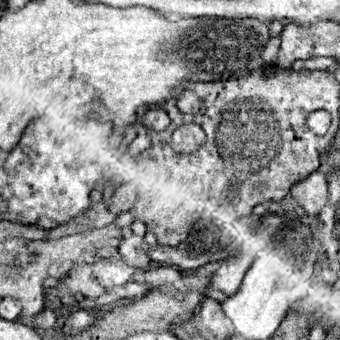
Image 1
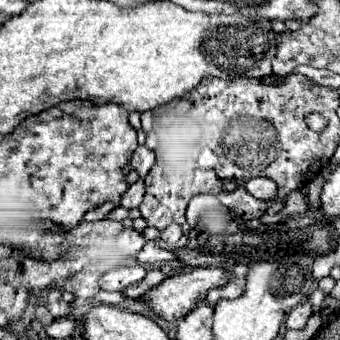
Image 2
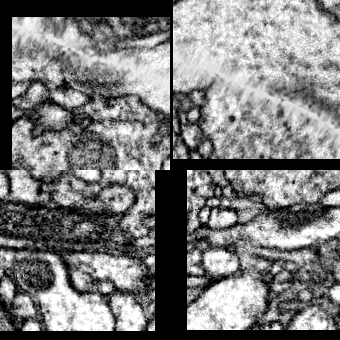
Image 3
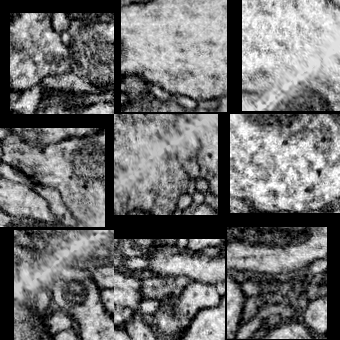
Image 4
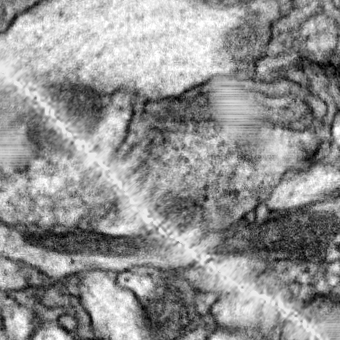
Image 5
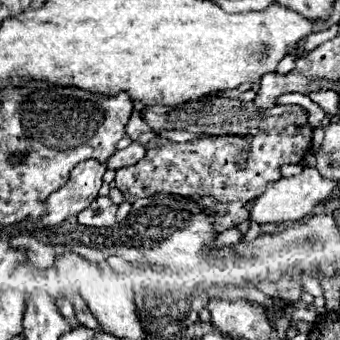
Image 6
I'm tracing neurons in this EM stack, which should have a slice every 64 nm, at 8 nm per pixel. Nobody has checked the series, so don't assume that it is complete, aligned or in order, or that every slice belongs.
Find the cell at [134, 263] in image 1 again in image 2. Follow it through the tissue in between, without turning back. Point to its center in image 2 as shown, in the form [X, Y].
[131, 242]

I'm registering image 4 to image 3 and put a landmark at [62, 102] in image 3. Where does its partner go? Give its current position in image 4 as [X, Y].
[73, 102]

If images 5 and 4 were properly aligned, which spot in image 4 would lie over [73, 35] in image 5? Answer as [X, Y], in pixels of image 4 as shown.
[284, 29]

